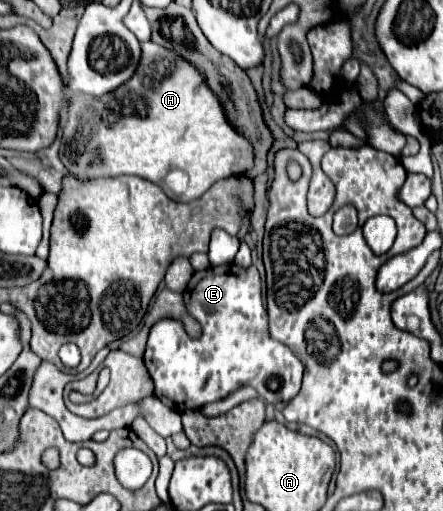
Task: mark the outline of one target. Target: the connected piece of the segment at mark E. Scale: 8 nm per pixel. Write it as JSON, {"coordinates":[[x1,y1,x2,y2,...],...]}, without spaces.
{"coordinates":[[223,264,223,266,211,266,207,270,195,272,185,290,185,306,193,314,193,318,201,322,203,328,201,338,197,340,189,338,179,320,167,318,167,320,159,320,151,328,147,340,145,366,155,382,155,396,165,406,173,410,203,408,205,404,227,396,231,390,237,390,243,384,253,386,267,404,289,402,293,396,297,396,301,388,303,364,285,344,273,340,269,334,267,328,269,320,263,303,261,276,255,266,239,268,235,264]]}

